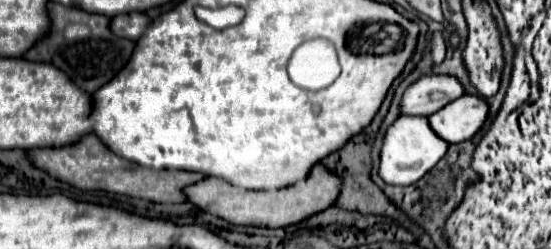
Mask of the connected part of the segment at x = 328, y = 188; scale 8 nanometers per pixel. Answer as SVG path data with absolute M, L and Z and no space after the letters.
M315 165L309 179L313 183L305 183L305 185L293 185L293 187L285 187L279 191L249 191L243 187L233 187L231 183L227 183L225 179L219 177L209 177L203 179L201 183L189 185L185 189L185 193L189 195L189 201L195 203L199 209L223 217L235 225L257 225L257 227L287 227L287 225L295 225L301 223L305 219L309 219L311 215L317 215L325 209L329 209L331 205L335 205L341 185L343 181L337 179L339 175L335 175L333 171L329 171L325 165Z

